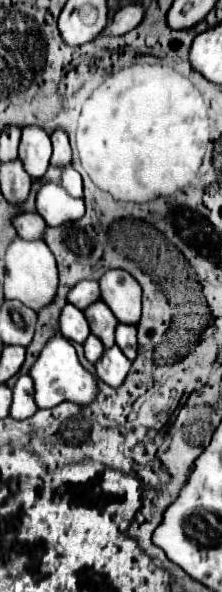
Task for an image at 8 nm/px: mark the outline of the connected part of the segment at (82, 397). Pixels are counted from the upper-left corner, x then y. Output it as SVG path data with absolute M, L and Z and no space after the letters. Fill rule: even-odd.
M56 335L50 343L46 343L46 347L56 347L56 353L42 351L30 371L30 377L34 379L34 389L36 389L36 395L34 395L36 405L40 409L52 409L62 401L78 403L80 407L90 405L98 395L98 381L78 363L76 351L70 345L70 341L64 339L62 335Z

